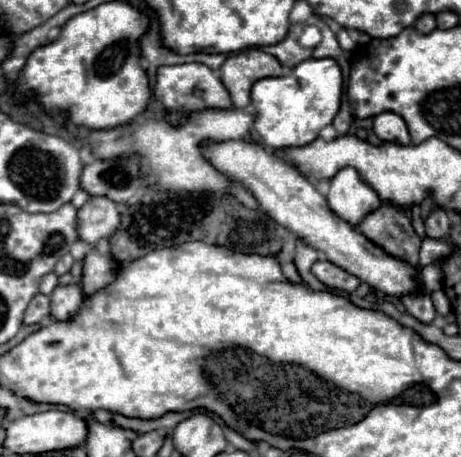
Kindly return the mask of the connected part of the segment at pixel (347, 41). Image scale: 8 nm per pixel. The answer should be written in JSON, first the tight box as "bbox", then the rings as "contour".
{"bbox":[337,28,359,52],"contour":[[[341,28],[341,30],[337,32],[337,40],[339,40],[341,48],[347,50],[347,52],[355,52],[355,48],[359,46],[359,44],[353,40],[353,36],[349,34],[349,30],[345,30],[345,28]]]}

